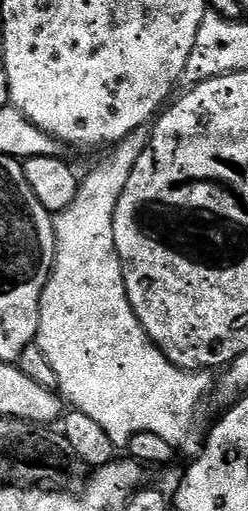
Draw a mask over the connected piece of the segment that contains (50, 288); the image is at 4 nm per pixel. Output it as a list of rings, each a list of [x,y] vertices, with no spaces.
[[[149,124],[139,126],[127,134],[119,143],[108,149],[109,157],[98,168],[90,170],[78,183],[73,201],[53,216],[57,253],[53,259],[53,269],[49,271],[49,280],[41,295],[39,306],[39,330],[35,343],[43,350],[47,362],[51,362],[55,375],[59,377],[59,392],[66,401],[69,400],[76,411],[88,414],[94,422],[103,426],[106,434],[111,434],[114,446],[128,445],[129,440],[140,432],[159,434],[163,442],[170,444],[178,453],[186,452],[189,458],[196,457],[203,447],[203,436],[197,433],[197,411],[209,391],[214,391],[215,380],[208,371],[187,372],[176,368],[150,342],[143,330],[139,318],[131,310],[127,290],[123,282],[121,259],[115,250],[115,206],[139,154],[149,144]]]

